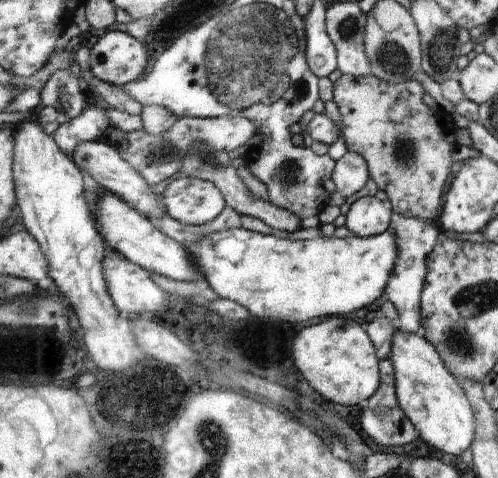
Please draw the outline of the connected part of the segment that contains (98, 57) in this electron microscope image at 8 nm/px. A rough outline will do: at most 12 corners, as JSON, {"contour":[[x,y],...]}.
{"contour":[[110,30],[90,50],[95,78],[122,87],[145,74],[148,50]]}

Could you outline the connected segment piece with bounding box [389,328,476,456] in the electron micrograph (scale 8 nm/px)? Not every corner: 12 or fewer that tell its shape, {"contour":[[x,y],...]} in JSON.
{"contour":[[394,332],[396,398],[424,442],[461,456],[476,418],[422,333]]}

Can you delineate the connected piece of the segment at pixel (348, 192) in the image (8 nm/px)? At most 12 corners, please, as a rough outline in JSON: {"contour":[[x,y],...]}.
{"contour":[[346,152],[336,162],[332,180],[345,199],[370,180],[366,160]]}

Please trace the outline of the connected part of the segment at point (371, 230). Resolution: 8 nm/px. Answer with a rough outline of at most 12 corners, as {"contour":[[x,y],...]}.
{"contour":[[356,200],[346,228],[356,236],[387,231],[396,214],[388,200]]}

